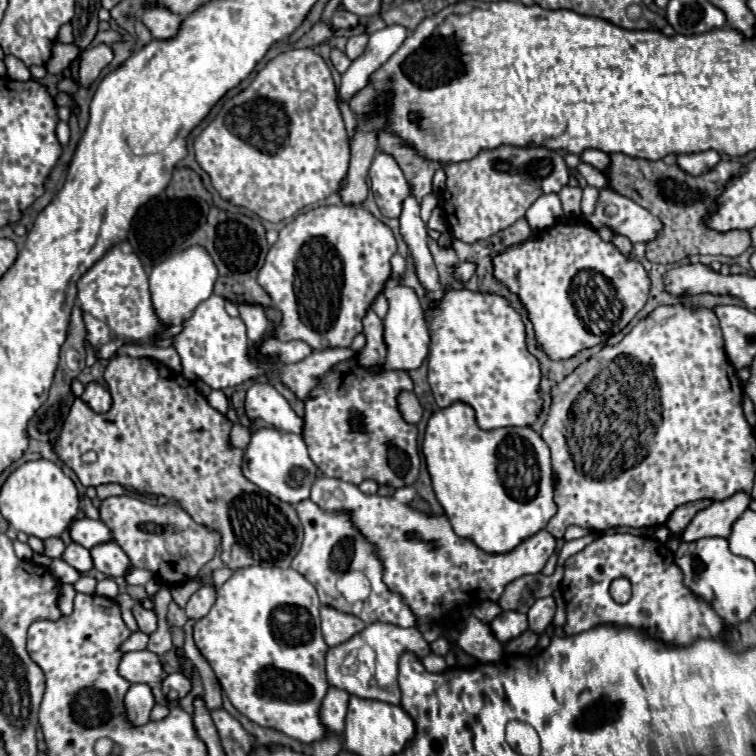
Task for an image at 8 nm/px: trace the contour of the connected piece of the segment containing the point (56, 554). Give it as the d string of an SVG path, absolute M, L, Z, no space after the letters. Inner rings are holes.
M46 538L44 540L44 554L50 558L60 558L64 552L64 542L60 538Z

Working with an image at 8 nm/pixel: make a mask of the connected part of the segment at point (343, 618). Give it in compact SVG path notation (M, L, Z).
M322 606L320 620L322 620L322 634L328 646L336 646L350 640L356 632L360 632L366 626L360 618L338 612L332 606Z

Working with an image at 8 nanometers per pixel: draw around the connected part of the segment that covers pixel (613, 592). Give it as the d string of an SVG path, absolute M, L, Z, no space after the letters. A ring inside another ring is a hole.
M616 578L610 584L610 596L616 600L617 603L624 604L630 600L630 582L626 578Z

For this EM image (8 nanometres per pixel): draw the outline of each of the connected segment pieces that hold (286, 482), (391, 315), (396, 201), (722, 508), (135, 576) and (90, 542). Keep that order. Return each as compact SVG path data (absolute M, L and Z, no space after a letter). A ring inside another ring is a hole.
M260 428L252 434L242 470L244 470L244 476L250 482L254 482L258 488L270 492L272 496L288 504L298 504L310 496L310 486L318 472L318 468L308 456L302 436L286 434L276 428Z
M390 278L386 282L384 296L390 304L390 310L384 318L384 340L388 346L384 370L416 370L428 356L428 346L430 346L430 330L424 316L424 306L416 296L416 292L404 286L400 278Z
M388 154L374 156L370 166L370 180L380 212L386 218L398 218L402 212L402 202L410 196L410 186L396 160Z
M740 492L740 496L732 496L732 500L714 502L712 506L700 510L690 524L680 534L680 542L694 542L708 536L722 536L728 538L728 532L732 530L732 524L736 522L736 516L744 512L750 504L750 494Z
M130 566L128 568L128 572L124 574L124 580L128 582L128 584L132 584L132 586L138 586L138 584L146 584L148 580L152 580L154 578L154 574L152 572L148 572L148 570L142 570L142 568L134 568L134 566Z
M76 518L72 524L70 524L70 538L72 542L84 546L84 548L92 548L96 544L102 544L102 542L110 542L110 532L108 532L108 526L100 520L90 520L90 518Z

